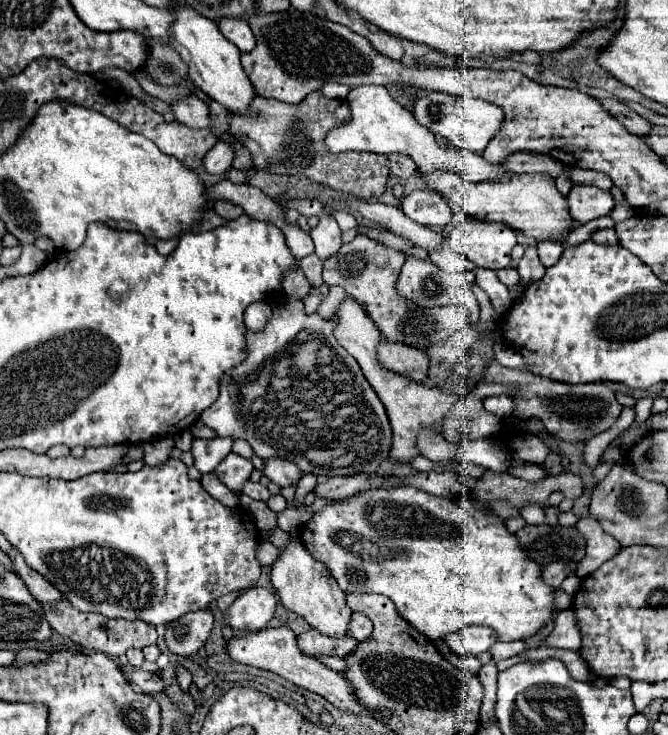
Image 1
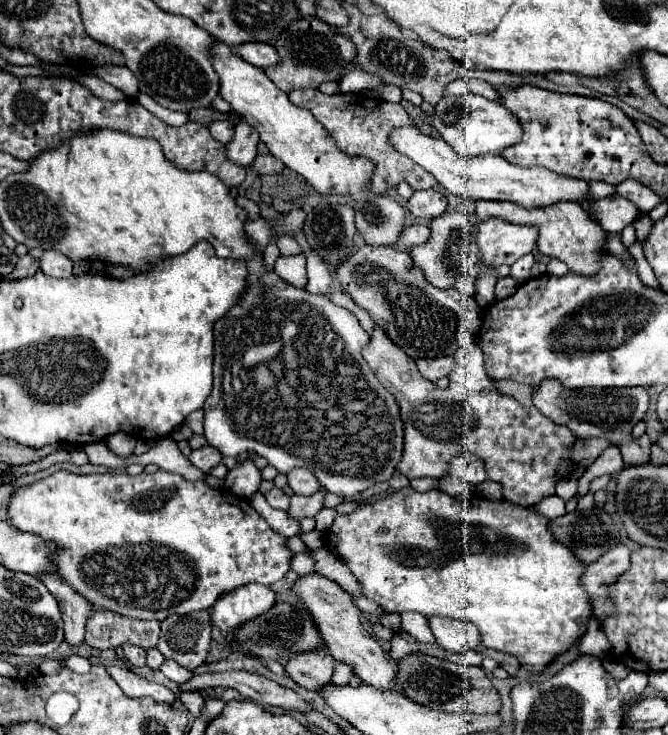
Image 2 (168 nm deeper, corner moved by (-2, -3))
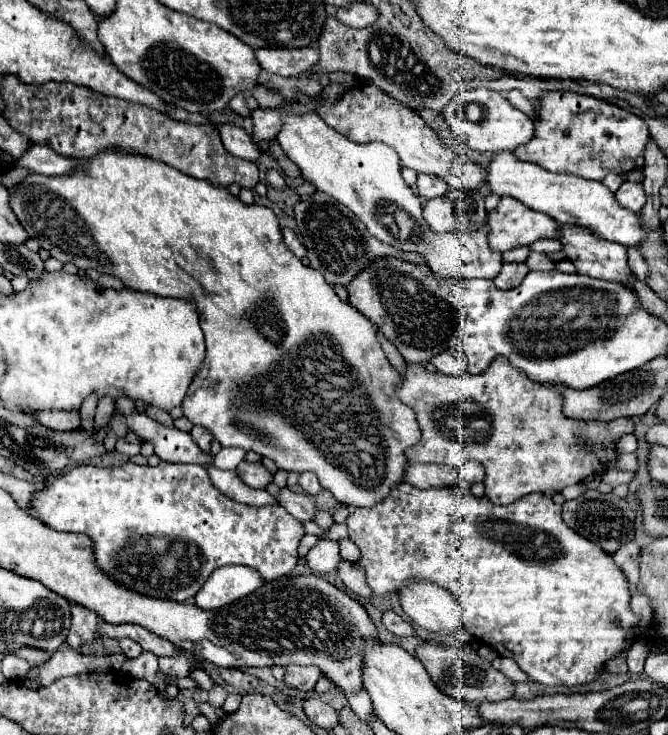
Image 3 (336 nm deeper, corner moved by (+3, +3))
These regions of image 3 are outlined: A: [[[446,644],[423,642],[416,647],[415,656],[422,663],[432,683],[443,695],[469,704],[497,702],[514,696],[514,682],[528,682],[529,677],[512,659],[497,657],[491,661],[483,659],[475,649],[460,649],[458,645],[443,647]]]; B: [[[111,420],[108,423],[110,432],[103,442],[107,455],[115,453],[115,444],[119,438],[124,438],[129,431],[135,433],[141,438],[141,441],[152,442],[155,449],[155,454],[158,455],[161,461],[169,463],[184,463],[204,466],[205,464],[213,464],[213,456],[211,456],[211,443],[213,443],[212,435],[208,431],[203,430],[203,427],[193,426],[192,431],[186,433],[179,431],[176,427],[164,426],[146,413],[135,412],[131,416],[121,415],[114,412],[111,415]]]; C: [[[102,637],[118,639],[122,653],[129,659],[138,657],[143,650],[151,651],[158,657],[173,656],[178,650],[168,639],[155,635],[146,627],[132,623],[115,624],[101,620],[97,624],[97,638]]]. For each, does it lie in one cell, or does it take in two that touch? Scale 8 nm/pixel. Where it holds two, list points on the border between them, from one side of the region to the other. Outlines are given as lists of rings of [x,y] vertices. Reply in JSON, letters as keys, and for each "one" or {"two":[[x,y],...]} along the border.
{"A":{"two":[[490,664],[502,673],[513,682]]},"B":{"two":[[189,432],[195,444],[202,451],[209,453]]},"C":{"two":[[119,640],[125,637],[132,638],[142,650]]}}

